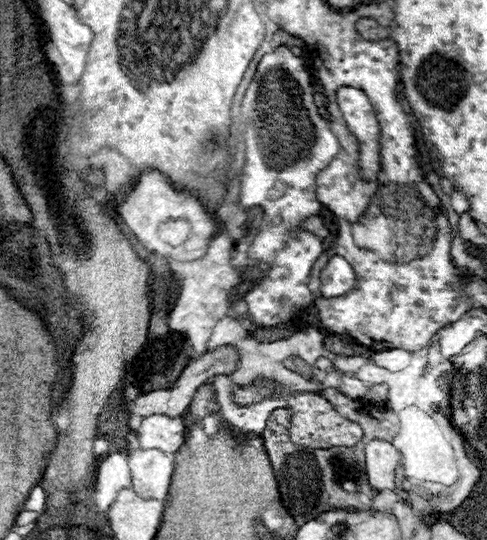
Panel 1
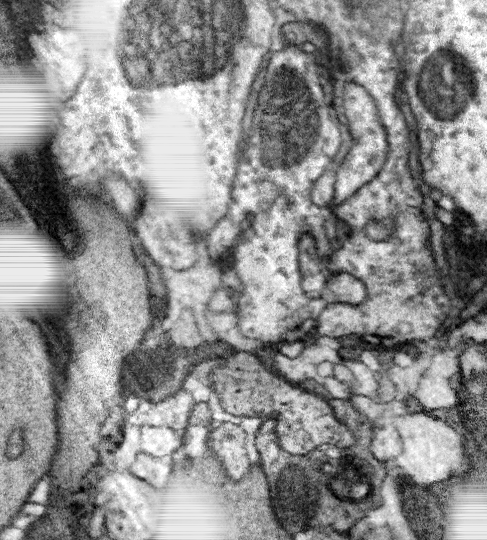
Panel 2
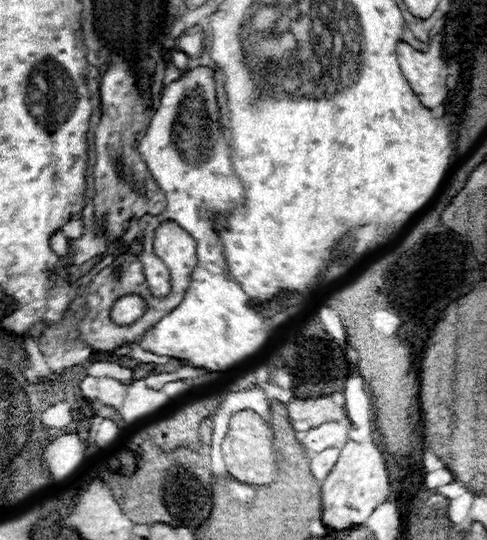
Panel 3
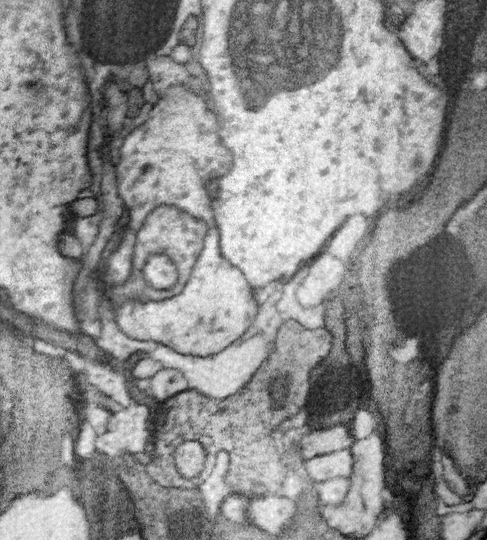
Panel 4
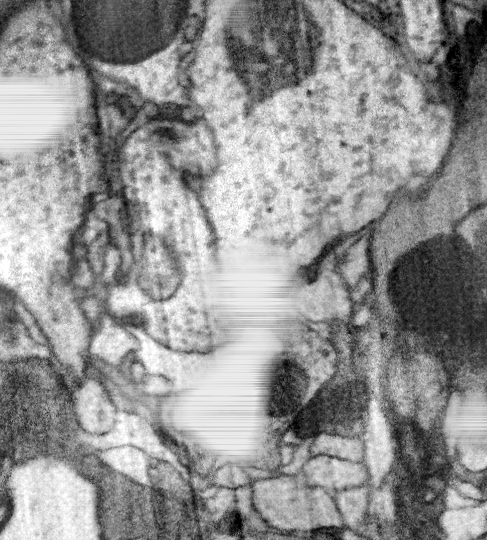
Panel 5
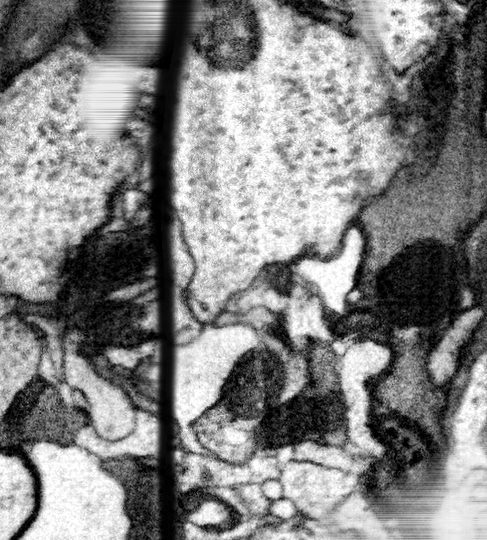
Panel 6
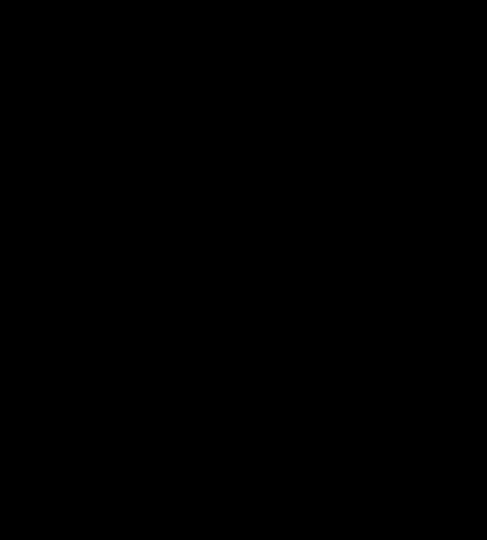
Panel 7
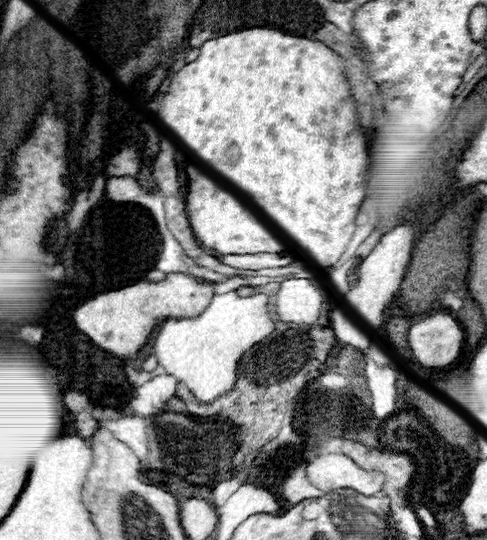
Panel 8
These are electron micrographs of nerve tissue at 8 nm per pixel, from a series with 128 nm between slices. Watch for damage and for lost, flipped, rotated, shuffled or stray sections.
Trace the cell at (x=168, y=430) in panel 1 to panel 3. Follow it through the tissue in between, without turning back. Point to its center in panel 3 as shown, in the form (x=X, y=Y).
(x=325, y=437)

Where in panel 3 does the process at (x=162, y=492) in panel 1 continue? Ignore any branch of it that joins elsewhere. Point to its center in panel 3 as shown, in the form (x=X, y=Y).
(x=321, y=466)

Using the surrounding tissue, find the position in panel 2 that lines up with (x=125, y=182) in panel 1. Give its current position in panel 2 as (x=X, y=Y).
(x=126, y=183)

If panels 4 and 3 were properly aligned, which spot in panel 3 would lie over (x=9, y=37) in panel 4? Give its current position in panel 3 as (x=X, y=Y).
(x=13, y=26)

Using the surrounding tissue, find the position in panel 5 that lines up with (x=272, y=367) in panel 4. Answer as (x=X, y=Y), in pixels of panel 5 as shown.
(x=275, y=370)

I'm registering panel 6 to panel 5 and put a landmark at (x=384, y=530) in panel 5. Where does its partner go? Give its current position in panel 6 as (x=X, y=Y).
(x=370, y=530)

